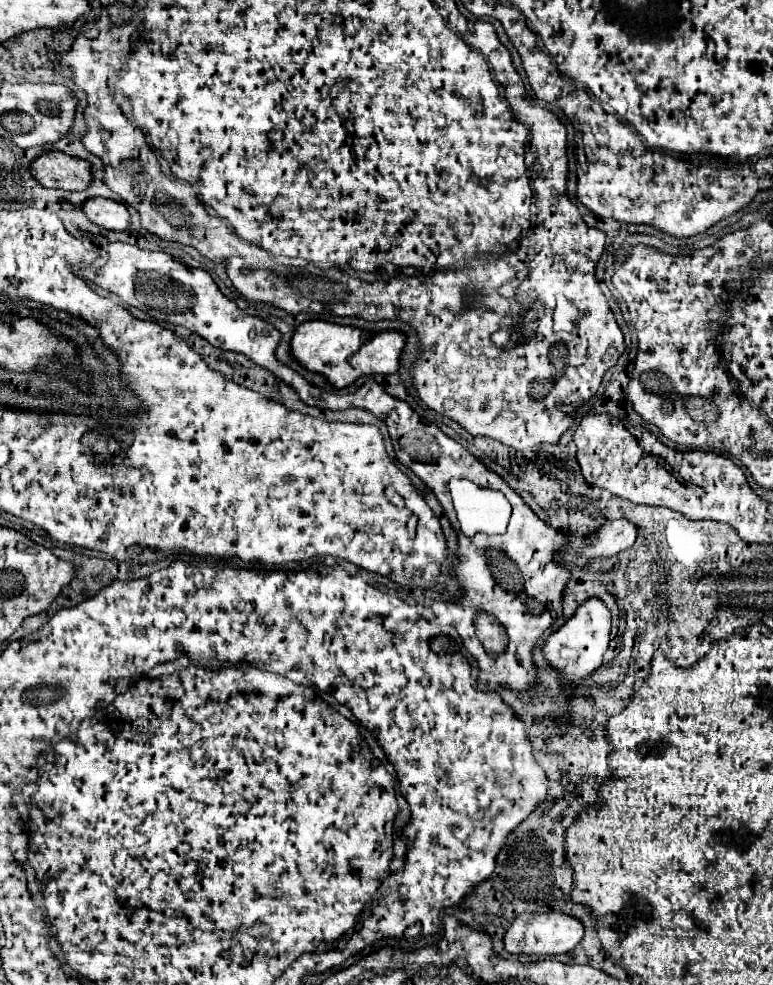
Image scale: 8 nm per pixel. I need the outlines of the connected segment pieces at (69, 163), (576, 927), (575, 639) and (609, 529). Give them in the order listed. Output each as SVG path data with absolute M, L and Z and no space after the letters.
M48 152L36 158L32 174L44 188L82 192L92 184L92 164L62 152Z
M562 912L552 914L520 914L508 926L504 936L504 948L510 954L538 954L538 956L554 956L570 952L584 936L584 926L578 918Z
M590 598L558 632L548 636L544 644L544 656L560 672L564 686L572 692L582 678L592 674L602 664L602 656L608 648L608 642L610 642L610 610L604 606L604 602L600 602L600 598Z
M620 518L620 520L614 520L614 522L608 522L600 534L598 534L598 540L596 546L584 546L580 550L582 556L586 558L600 558L600 556L614 556L626 548L630 548L636 540L636 526L632 526L632 522L628 522L626 518Z

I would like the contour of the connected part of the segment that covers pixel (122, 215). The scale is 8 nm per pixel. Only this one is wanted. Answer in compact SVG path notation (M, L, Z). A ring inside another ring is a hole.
M90 198L82 210L90 218L90 222L108 228L108 230L128 230L130 226L130 212L126 204L108 200L108 198Z

